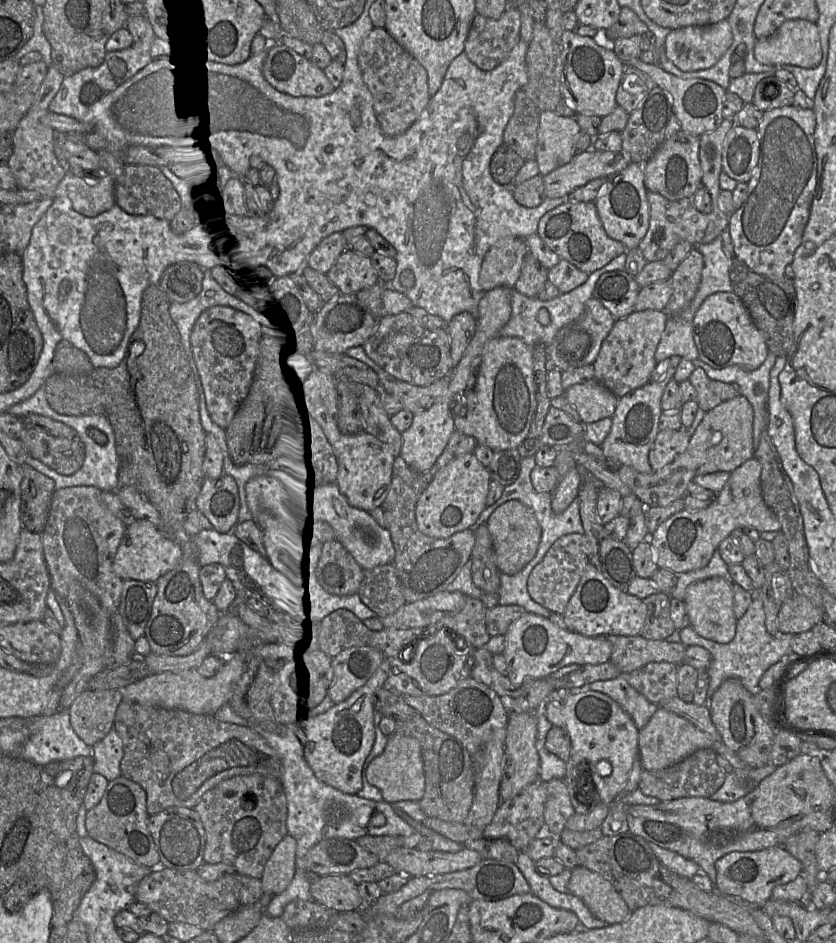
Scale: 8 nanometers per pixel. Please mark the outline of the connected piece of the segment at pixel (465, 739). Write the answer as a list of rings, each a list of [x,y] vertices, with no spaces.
[[[472,676],[463,679],[453,689],[441,695],[401,696],[430,725],[458,739],[473,758],[475,793],[467,817],[461,822],[446,822],[427,817],[423,824],[459,844],[483,838],[485,828],[491,823],[501,804],[499,789],[510,713],[506,700]]]

